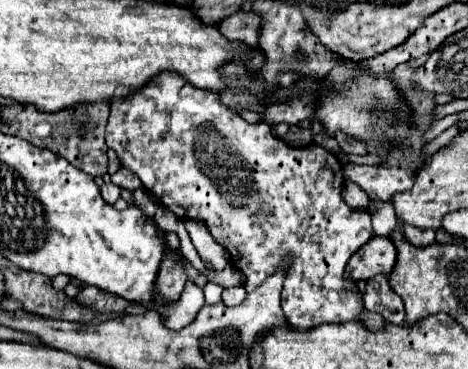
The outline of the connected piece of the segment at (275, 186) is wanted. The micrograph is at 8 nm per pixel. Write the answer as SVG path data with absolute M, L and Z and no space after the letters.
M160 72L160 74L152 76L152 80L148 80L140 90L136 90L128 98L114 98L112 100L112 112L110 112L110 120L108 120L108 126L106 126L106 144L108 144L108 148L112 148L118 154L122 166L132 170L142 180L142 186L148 192L152 192L178 218L200 220L208 226L208 230L216 238L216 242L220 242L220 246L224 246L228 250L228 254L232 258L232 264L246 276L244 288L248 292L258 288L276 270L276 264L280 262L280 258L284 254L292 254L294 260L292 260L290 272L286 274L284 290L282 290L282 312L284 312L290 326L306 330L308 326L320 326L320 324L326 324L326 322L338 322L340 324L340 322L358 320L358 314L364 310L362 294L358 292L358 288L352 280L344 278L344 268L346 268L350 256L372 238L372 220L370 220L368 210L354 210L342 200L342 186L344 186L342 164L338 162L338 158L332 152L324 150L318 144L304 146L304 148L288 146L284 140L274 136L270 124L266 124L266 122L248 124L244 118L240 118L232 110L224 108L224 104L218 100L218 96L212 90L200 90L176 72Z

